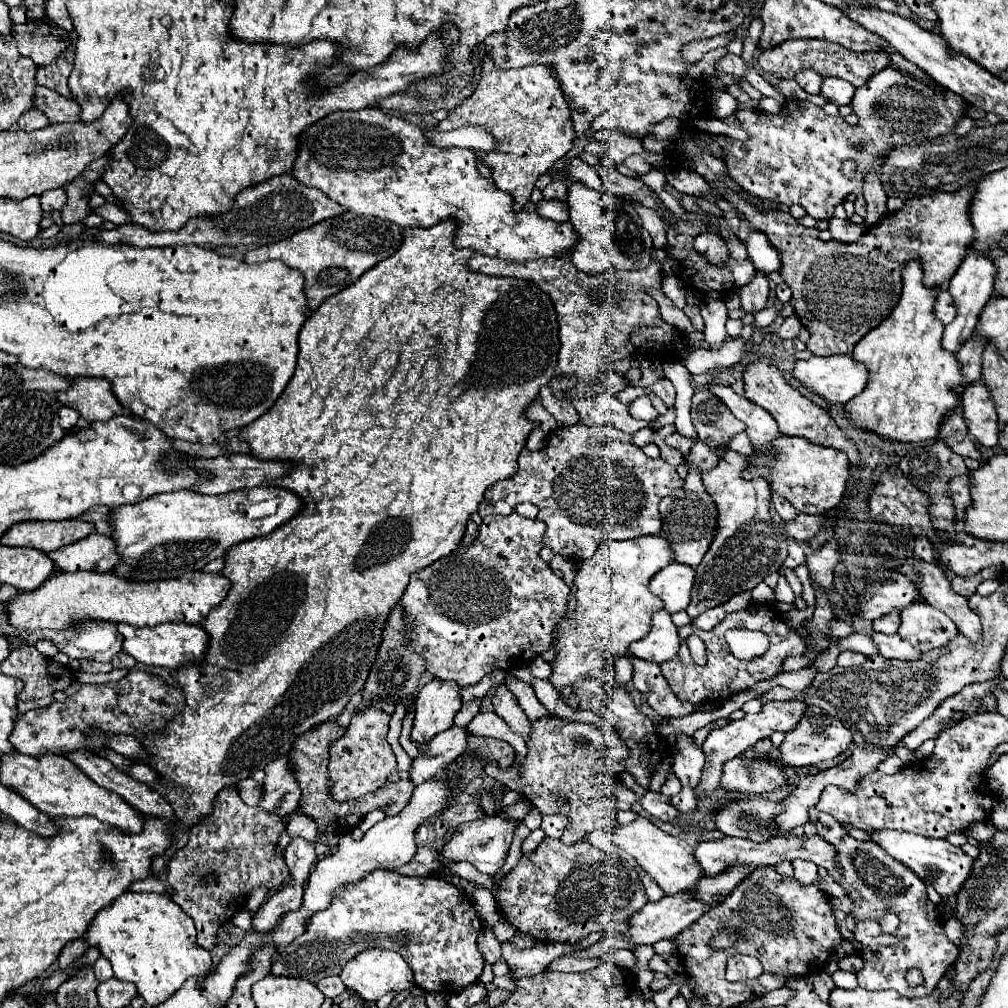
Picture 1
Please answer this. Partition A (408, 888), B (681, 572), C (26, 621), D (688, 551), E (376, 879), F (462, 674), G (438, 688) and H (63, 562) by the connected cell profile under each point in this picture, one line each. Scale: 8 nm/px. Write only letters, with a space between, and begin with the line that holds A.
A E
B
C
D
F
G
H

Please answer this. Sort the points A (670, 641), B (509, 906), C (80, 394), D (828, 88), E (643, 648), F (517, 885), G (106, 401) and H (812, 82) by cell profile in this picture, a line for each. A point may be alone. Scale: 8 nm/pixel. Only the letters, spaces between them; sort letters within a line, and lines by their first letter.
A E
B F
C G
D
H

